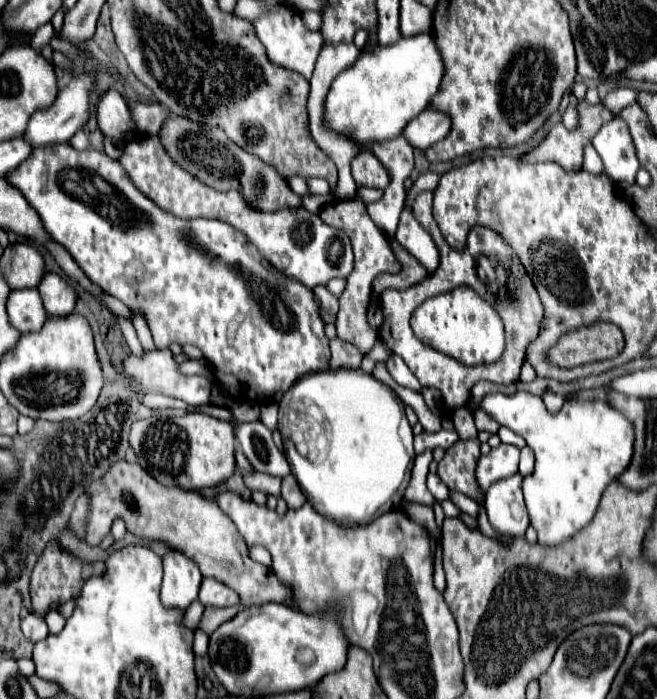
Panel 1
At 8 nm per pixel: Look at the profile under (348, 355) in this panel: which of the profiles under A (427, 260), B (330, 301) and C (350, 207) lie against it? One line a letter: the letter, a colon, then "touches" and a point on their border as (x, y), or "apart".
A: apart
B: apart
C: touches (350, 344)

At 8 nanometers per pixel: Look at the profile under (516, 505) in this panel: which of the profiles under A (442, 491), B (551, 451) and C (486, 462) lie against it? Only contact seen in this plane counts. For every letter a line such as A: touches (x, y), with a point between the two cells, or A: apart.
A: apart
B: touches (524, 501)
C: touches (499, 480)

